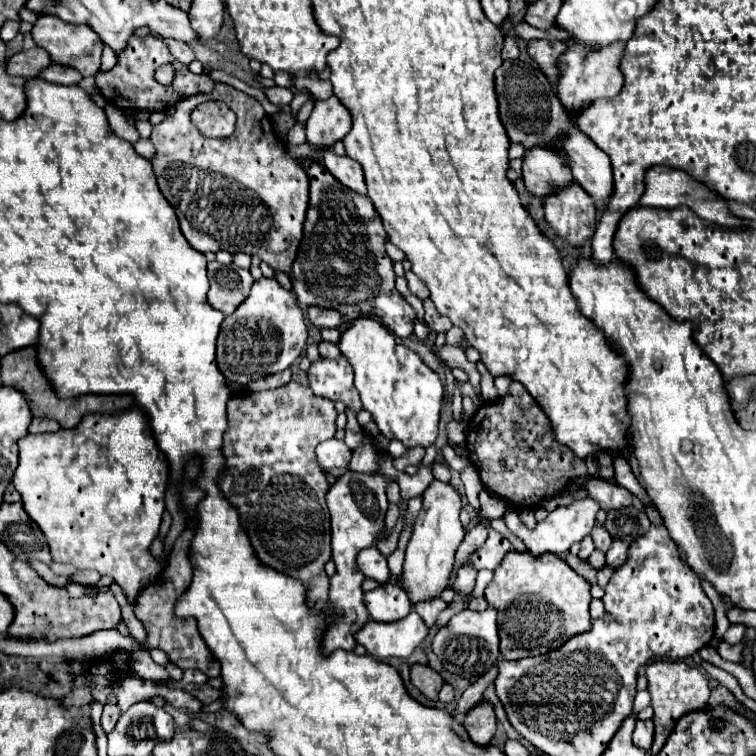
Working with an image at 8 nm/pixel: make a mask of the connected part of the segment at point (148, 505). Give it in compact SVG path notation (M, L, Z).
M132 408L108 416L92 414L88 416L88 424L84 420L80 428L60 428L58 432L44 436L28 434L18 440L20 464L12 480L22 496L24 510L46 536L52 560L72 564L80 570L96 570L102 576L114 578L128 598L138 596L142 580L148 580L156 570L150 544L156 540L160 528L168 486L168 460L158 450L146 422L144 412L140 408Z

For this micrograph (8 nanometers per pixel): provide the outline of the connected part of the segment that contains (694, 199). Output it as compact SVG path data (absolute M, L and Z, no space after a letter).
M652 166L646 172L644 186L646 188L644 188L644 194L642 194L642 200L640 200L642 206L652 206L652 208L678 208L678 206L686 204L702 220L708 220L708 222L714 222L714 224L720 224L720 226L730 226L730 228L734 228L736 224L742 224L740 218L736 218L734 214L730 214L730 210L724 204L724 198L718 192L714 192L714 190L706 188L704 184L692 180L686 172L672 170L668 166Z

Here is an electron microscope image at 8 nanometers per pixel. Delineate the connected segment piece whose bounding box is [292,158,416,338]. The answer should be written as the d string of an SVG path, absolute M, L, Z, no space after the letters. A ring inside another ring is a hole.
M304 158L302 166L310 178L310 202L304 238L292 266L292 284L300 306L336 308L344 312L346 322L360 316L374 316L396 336L410 336L416 314L394 286L396 276L392 260L384 250L386 232L370 198L344 188L344 184L340 184L318 160Z

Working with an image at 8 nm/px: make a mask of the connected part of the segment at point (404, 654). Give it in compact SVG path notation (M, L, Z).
M410 612L404 620L396 620L392 624L380 624L370 620L356 634L356 640L372 654L374 658L408 658L430 634L430 628L424 620Z

